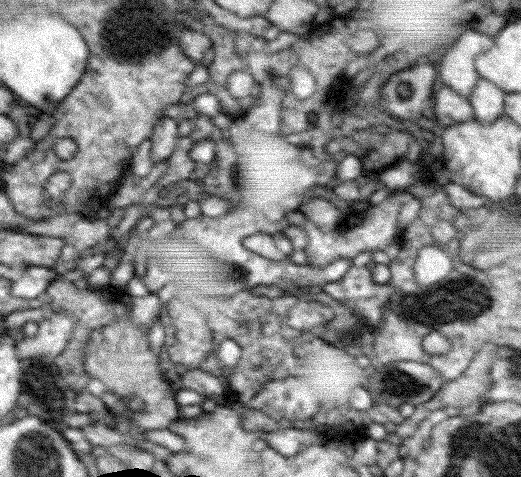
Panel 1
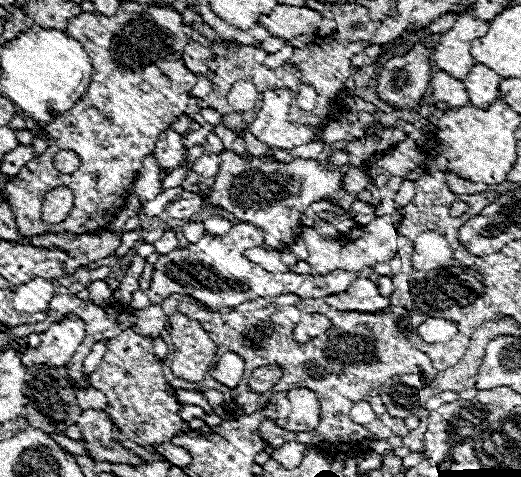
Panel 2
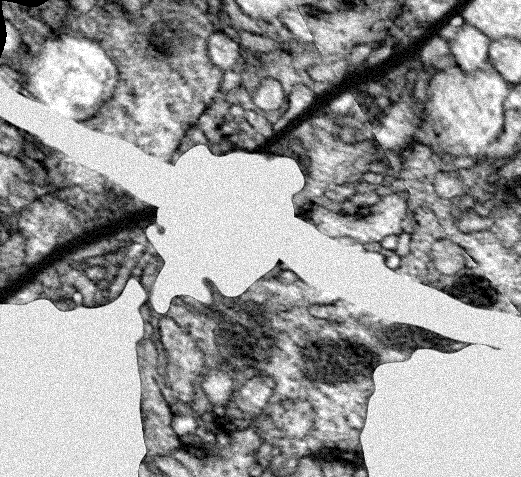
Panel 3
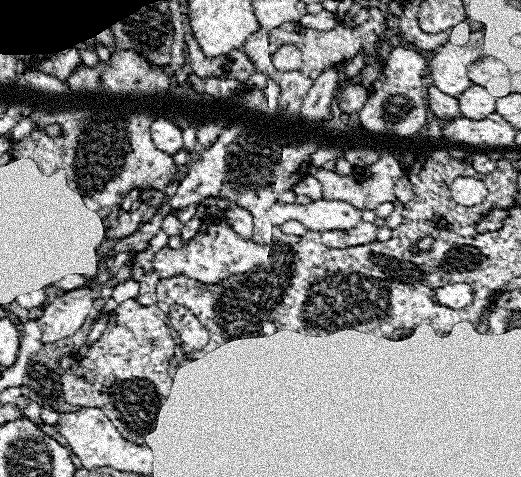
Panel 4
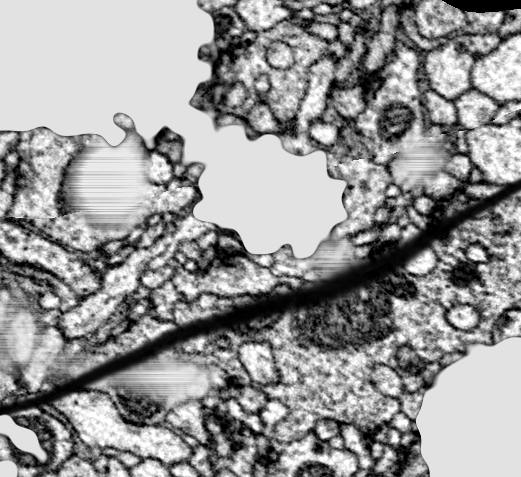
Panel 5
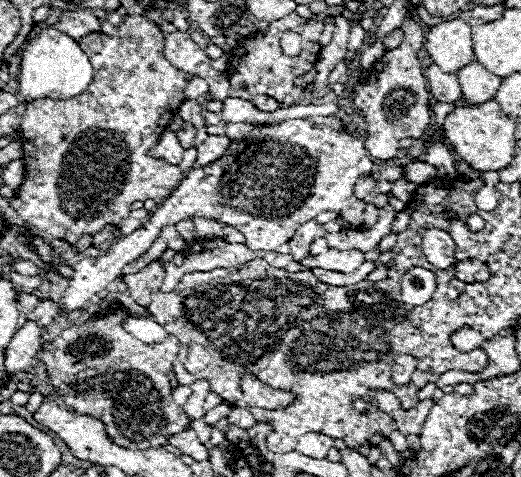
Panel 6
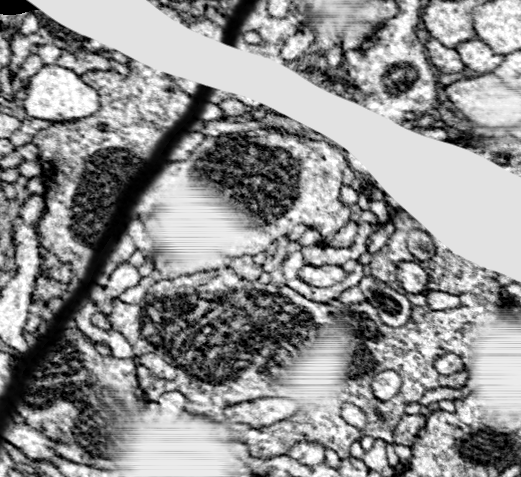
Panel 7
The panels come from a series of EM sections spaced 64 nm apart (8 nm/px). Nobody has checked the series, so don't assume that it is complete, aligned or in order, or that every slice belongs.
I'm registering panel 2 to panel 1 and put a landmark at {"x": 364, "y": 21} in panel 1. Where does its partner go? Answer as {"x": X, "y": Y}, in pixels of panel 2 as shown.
{"x": 360, "y": 8}

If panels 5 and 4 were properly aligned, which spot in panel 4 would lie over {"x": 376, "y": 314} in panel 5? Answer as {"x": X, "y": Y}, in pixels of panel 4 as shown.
{"x": 377, "y": 300}

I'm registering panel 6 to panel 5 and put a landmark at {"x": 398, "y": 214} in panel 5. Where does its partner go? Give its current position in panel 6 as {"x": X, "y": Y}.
{"x": 373, "y": 192}

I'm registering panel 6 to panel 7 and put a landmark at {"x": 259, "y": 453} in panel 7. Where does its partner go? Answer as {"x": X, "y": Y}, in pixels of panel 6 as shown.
{"x": 272, "y": 443}

